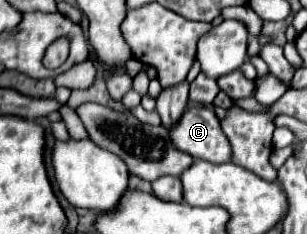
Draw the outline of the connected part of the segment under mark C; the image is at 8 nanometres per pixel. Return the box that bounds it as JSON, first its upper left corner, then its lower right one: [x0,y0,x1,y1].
[169,106,231,164]

